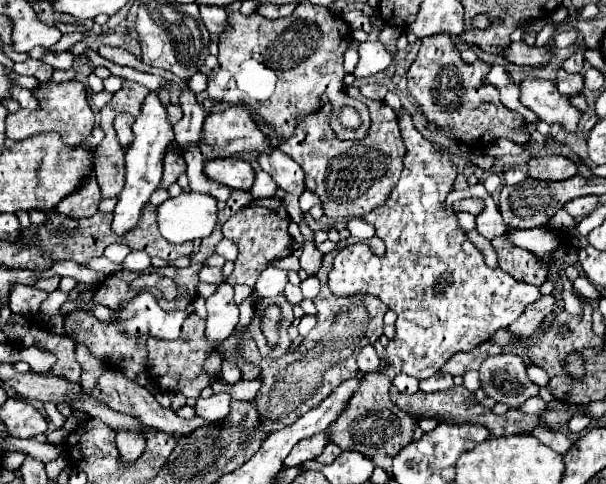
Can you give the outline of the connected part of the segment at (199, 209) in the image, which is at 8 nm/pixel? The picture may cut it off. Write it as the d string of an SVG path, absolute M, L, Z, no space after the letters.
M184 191L158 207L158 227L170 243L186 243L208 237L218 221L216 199Z

